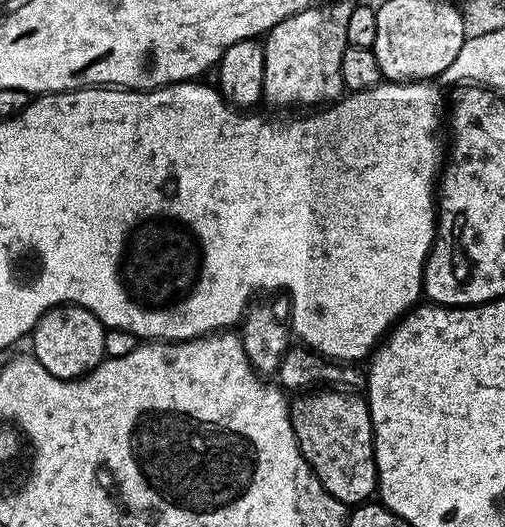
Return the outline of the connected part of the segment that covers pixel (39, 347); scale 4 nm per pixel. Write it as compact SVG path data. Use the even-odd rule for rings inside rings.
M64 304L55 306L39 318L35 325L33 339L35 338L35 350L33 356L47 371L58 378L81 378L91 373L105 355L105 327L93 312L89 312L84 306L72 306Z

